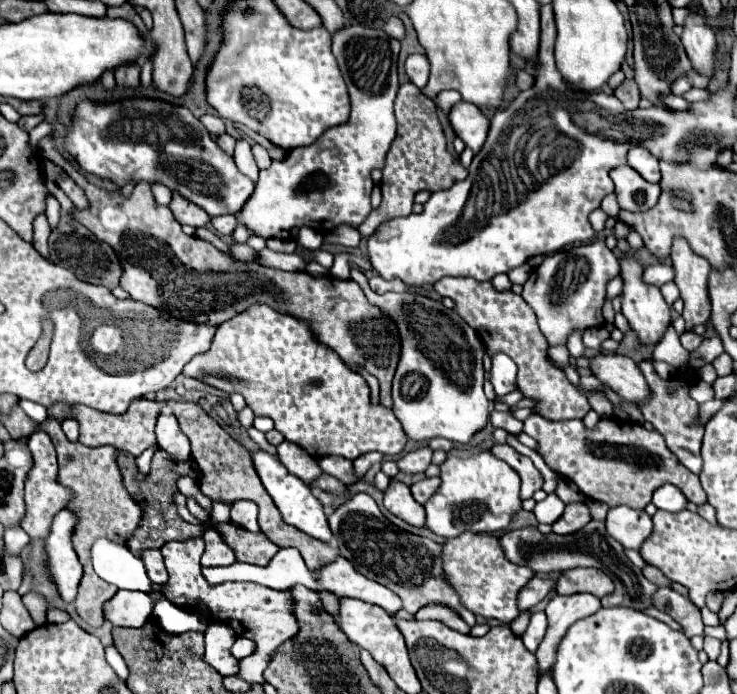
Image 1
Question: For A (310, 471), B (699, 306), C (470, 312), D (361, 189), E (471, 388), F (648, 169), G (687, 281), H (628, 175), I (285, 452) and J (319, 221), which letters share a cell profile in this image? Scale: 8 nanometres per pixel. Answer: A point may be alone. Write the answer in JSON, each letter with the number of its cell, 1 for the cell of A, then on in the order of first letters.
{"A":1,"B":2,"C":3,"D":4,"E":5,"F":6,"G":2,"H":7,"I":1,"J":4}

